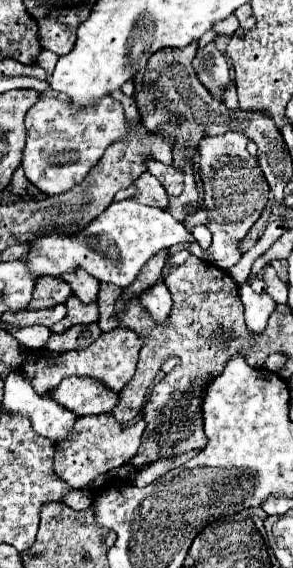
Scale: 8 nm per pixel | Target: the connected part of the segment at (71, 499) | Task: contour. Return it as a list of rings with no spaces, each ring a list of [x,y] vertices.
[[[72,489],[70,493],[64,495],[62,503],[66,503],[68,507],[76,509],[76,511],[82,511],[82,509],[88,509],[92,505],[92,491],[80,491],[80,489]]]

